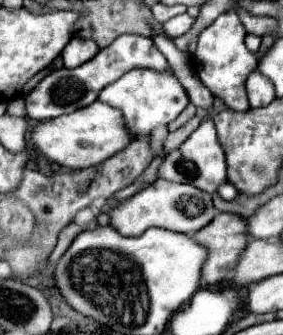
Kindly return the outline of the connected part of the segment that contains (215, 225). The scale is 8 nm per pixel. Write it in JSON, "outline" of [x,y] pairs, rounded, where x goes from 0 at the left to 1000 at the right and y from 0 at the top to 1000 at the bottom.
{"outline":[[[770,636],[678,707],[735,749],[735,767],[714,791],[714,851],[763,851],[813,821],[827,773],[841,773],[855,737],[876,725],[869,654],[820,636]]]}

